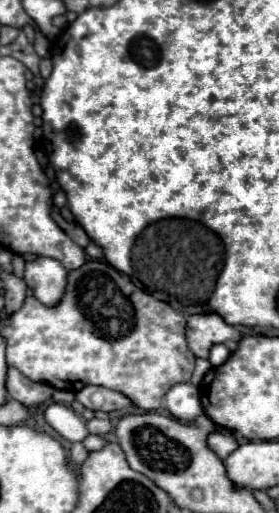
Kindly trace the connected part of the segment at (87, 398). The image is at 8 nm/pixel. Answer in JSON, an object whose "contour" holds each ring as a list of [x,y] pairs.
{"contour":[[[85,386],[75,394],[75,398],[89,410],[103,410],[103,412],[113,412],[113,410],[127,410],[133,402],[115,390],[107,390],[103,386]]]}

